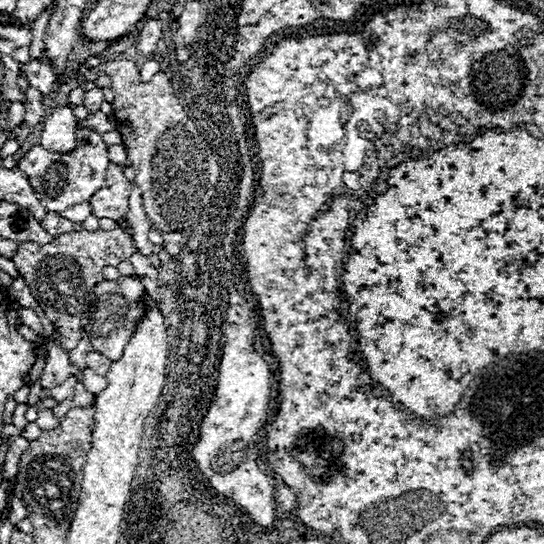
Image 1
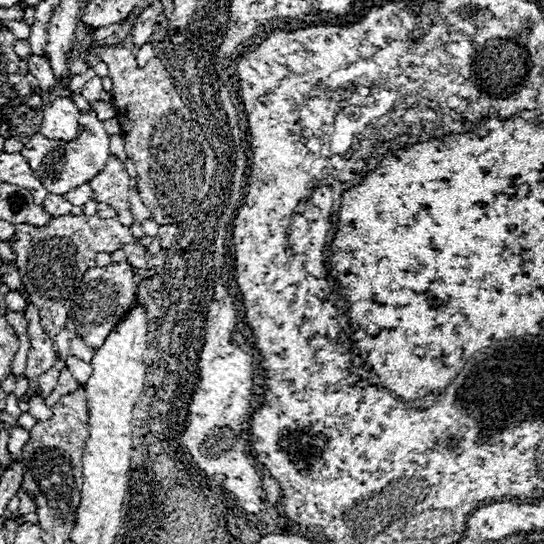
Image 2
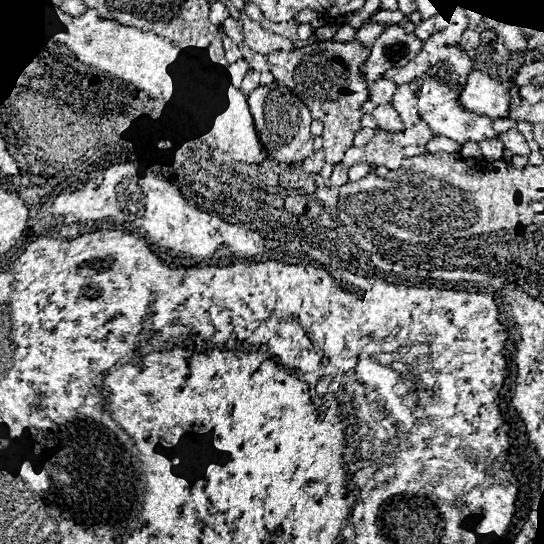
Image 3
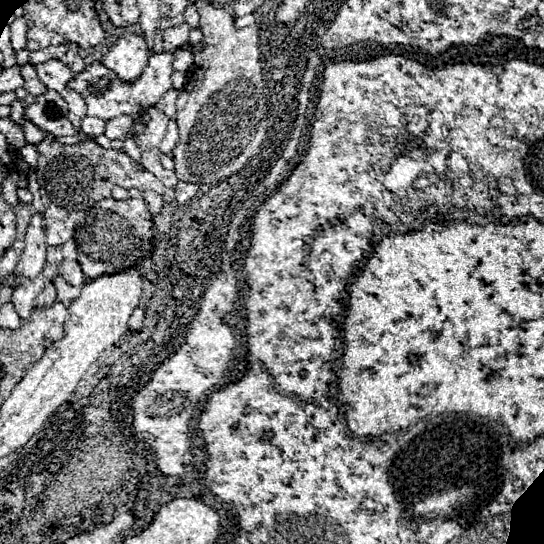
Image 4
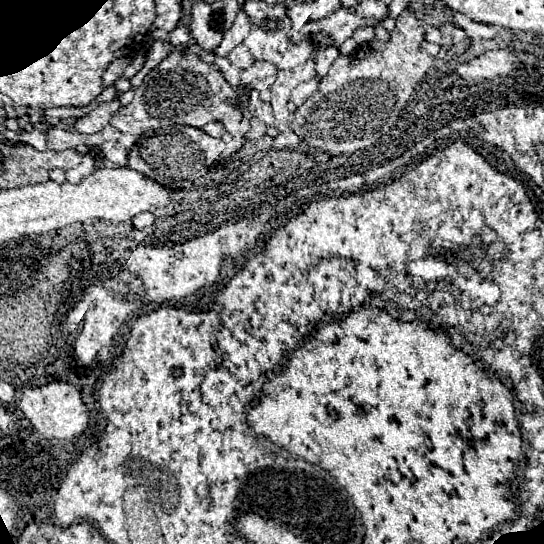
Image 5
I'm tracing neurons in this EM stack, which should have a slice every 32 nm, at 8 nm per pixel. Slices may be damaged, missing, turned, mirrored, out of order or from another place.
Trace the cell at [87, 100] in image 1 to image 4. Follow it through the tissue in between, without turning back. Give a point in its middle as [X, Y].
[177, 36]

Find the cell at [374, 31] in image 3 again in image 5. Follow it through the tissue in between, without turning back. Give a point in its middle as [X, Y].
[179, 37]

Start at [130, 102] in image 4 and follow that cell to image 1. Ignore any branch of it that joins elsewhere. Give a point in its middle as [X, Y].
[60, 181]

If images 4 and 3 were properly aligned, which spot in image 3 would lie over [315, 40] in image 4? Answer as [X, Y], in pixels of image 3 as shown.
[519, 284]

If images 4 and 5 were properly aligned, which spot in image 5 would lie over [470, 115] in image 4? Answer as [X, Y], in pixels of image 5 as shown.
[534, 270]

